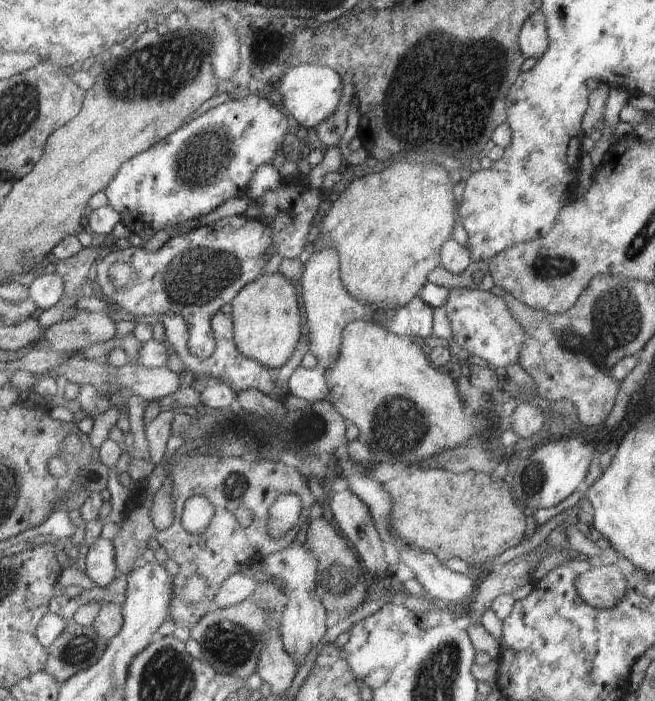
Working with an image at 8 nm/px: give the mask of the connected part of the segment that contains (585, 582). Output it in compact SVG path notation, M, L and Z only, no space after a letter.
M616 565L591 567L577 576L581 600L596 609L612 609L626 594L627 580Z

